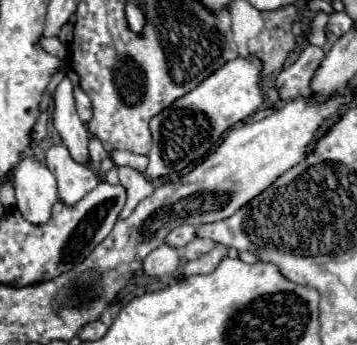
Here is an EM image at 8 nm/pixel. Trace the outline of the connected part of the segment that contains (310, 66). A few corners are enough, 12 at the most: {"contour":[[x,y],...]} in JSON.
{"contour":[[308,45],[284,68],[276,86],[282,100],[310,90],[324,50]]}

